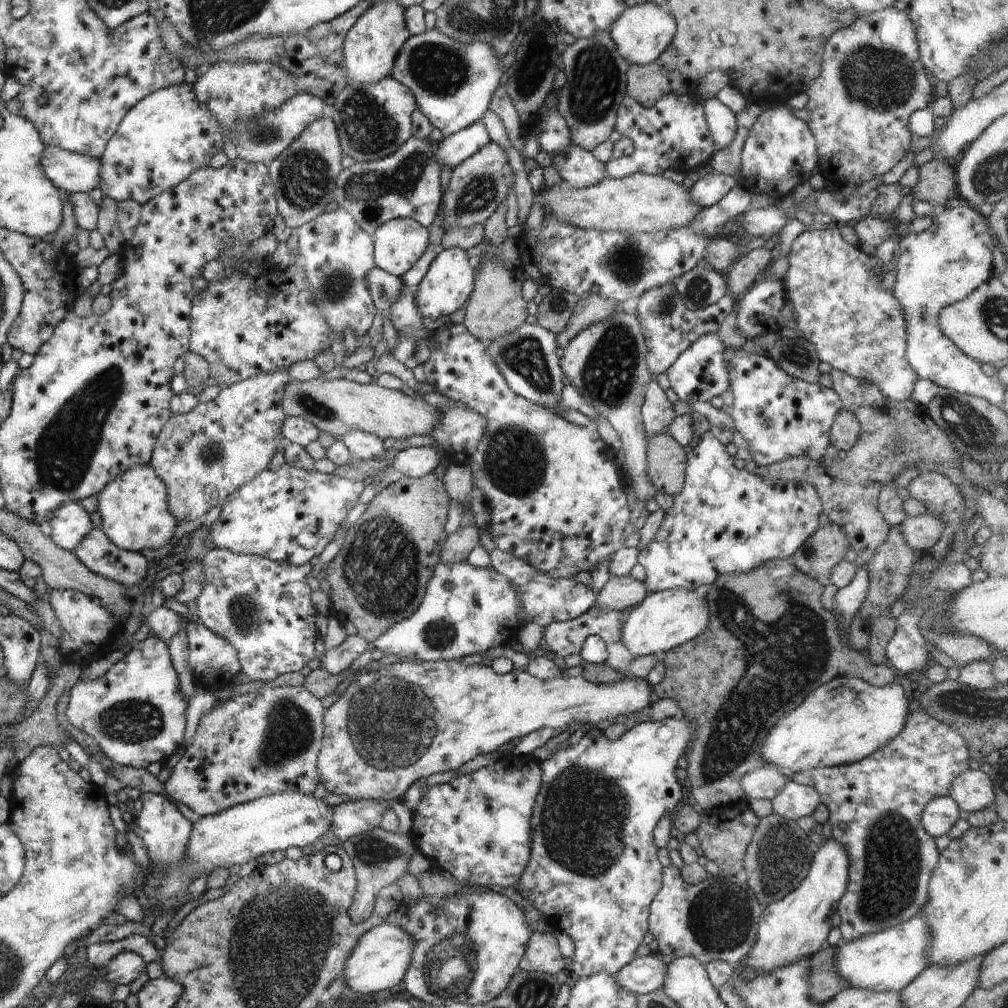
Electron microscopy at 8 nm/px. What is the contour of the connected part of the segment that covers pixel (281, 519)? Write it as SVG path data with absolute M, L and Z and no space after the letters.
M284 463L278 470L264 470L248 484L236 488L223 504L219 519L209 528L207 540L218 548L228 548L236 554L258 555L281 563L302 566L314 556L320 556L326 546L347 522L348 512L358 503L364 490L362 481L352 481L342 476L326 474Z

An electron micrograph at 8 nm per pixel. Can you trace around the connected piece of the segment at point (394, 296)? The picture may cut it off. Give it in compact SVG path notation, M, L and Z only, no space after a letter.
M378 266L368 270L368 274L364 276L364 284L370 292L375 308L381 313L388 312L389 308L398 302L398 296L405 287L401 278L391 275Z

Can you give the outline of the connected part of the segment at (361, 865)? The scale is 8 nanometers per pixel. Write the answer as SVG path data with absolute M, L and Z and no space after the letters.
M381 827L358 836L352 836L344 841L343 848L352 860L357 879L356 893L349 910L353 922L366 920L372 914L379 890L396 883L399 877L408 872L407 866L416 849L414 847L415 845L408 834L387 832Z

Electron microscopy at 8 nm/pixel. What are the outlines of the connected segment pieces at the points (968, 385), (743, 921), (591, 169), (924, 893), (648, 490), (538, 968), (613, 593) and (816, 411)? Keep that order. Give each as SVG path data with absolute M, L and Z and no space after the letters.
M962 201L959 206L936 214L932 226L920 234L908 234L899 242L896 282L891 292L906 320L906 360L917 379L927 379L938 387L976 396L1002 408L1007 385L997 374L986 376L981 364L969 358L940 330L940 312L990 280L994 274L992 249L997 245L987 218Z
M670 865L662 868L662 887L649 907L649 932L654 937L654 949L662 956L693 957L704 966L723 961L733 968L747 959L756 944L763 913L764 907L746 882L709 875L699 884L690 885L680 878L680 869Z
M576 145L570 146L568 152L564 150L553 160L552 166L560 172L564 183L576 190L590 188L606 177L605 164L596 160L590 151Z
M920 708L906 718L904 730L874 754L854 764L804 770L790 775L796 783L812 786L829 811L832 836L848 854L848 885L835 911L841 922L842 941L858 940L903 924L917 915L928 900L928 882L939 862L935 839L922 827L921 817L931 799L949 796L956 776L970 769L966 742L950 726L927 716Z
M618 308L612 316L582 330L559 359L564 380L583 392L596 414L603 416L619 435L626 456L629 489L644 503L658 494L646 474L646 436L641 423L646 386L654 377L645 362L647 352L639 318Z
M532 932L518 969L526 973L557 975L568 970L568 962L558 950L552 933Z
M630 575L611 576L604 588L598 592L594 608L622 612L626 608L641 604L648 594L644 582L635 580Z
M734 348L728 364L729 386L734 394L730 416L736 430L748 443L752 460L758 467L766 467L791 457L806 456L811 460L820 460L826 456L826 449L831 443L830 426L834 424L834 418L841 408L838 394L832 388L793 378L776 365L768 354L752 354L743 348Z

